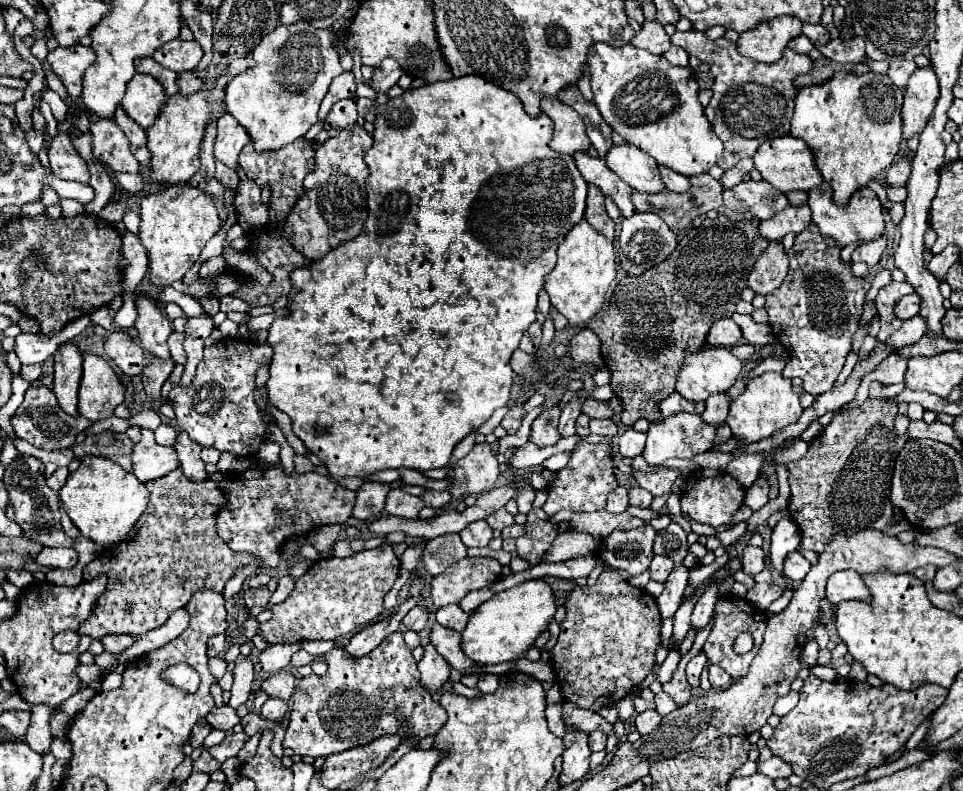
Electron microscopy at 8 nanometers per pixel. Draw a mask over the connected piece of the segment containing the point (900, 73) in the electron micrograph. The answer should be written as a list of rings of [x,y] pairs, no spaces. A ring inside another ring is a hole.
[[[894,60],[894,62],[888,62],[888,72],[886,74],[890,76],[894,86],[904,90],[910,74],[914,72],[914,68],[916,68],[916,64],[912,60]]]

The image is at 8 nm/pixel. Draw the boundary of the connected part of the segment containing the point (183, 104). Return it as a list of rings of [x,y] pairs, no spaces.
[[[250,56],[238,58],[232,64],[228,64],[228,72],[222,74],[222,78],[216,80],[214,90],[202,90],[190,96],[174,94],[166,98],[166,104],[162,106],[162,114],[158,114],[158,120],[146,130],[148,136],[148,148],[152,152],[152,168],[150,174],[154,180],[162,180],[168,184],[186,184],[200,168],[200,144],[204,138],[204,130],[212,120],[218,120],[220,116],[226,114],[226,100],[224,100],[224,90],[226,84],[250,68],[252,60]]]

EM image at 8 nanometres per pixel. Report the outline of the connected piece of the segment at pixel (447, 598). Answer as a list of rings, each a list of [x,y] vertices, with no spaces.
[[[470,558],[458,560],[448,566],[442,574],[432,580],[432,600],[434,606],[446,606],[452,602],[460,602],[468,592],[492,586],[500,578],[502,566],[492,558]]]

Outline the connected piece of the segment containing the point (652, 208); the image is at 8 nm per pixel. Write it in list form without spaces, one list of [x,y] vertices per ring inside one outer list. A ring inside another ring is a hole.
[[[710,174],[692,176],[690,184],[692,186],[682,194],[674,194],[674,192],[668,192],[668,190],[662,190],[658,194],[646,194],[646,192],[632,190],[632,202],[634,202],[638,212],[654,212],[654,214],[658,214],[670,226],[670,230],[674,234],[678,234],[684,228],[688,228],[694,218],[706,214],[708,210],[718,210],[722,206],[722,184],[718,180],[714,180]]]

